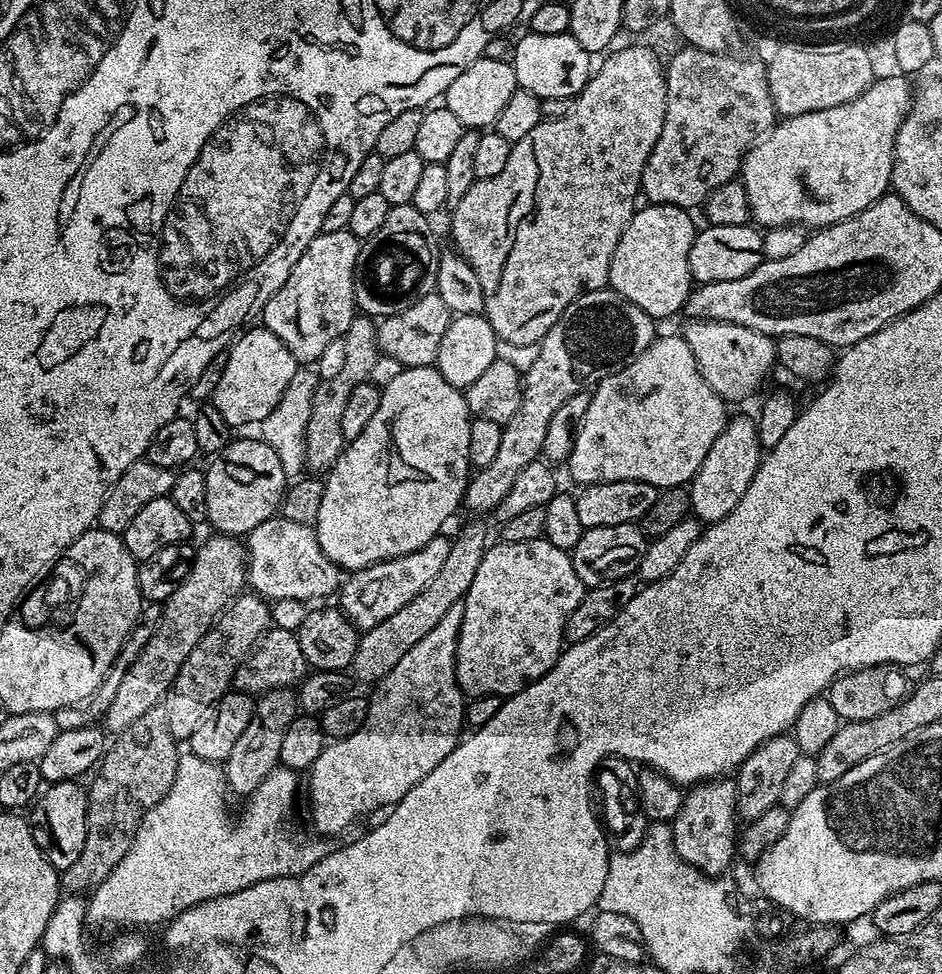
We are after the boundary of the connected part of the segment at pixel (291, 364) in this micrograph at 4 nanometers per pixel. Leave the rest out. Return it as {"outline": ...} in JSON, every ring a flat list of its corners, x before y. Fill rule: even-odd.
{"outline":[[251,328,227,349,229,361,210,399,218,414,222,414,222,418,236,430,243,424,259,425,266,414,278,406,278,398,282,398,286,386,290,386,290,378,294,378,298,367,294,354,286,350,284,343,269,328]]}

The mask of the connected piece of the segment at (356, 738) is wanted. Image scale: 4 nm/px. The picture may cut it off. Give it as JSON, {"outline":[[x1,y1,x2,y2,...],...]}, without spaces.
{"outline":[[463,603,450,606,439,622,430,629,430,634,425,634,406,654,371,689,372,696,368,700,368,713,366,722,354,734,341,740,332,740,325,743,322,754,307,769,308,800,312,803,312,820,321,837,336,836,344,832,359,816,367,812,376,812,379,808,387,809,395,806,426,774,455,750,462,739,462,731,466,721,464,718,464,705,466,693,460,688,456,677,456,647,458,634,462,626]]}

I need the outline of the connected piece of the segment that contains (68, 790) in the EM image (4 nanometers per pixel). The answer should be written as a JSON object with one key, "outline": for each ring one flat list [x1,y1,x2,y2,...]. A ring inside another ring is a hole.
{"outline":[[63,780,57,784,48,784,31,805,30,823,34,842,42,850,46,859,63,874,82,854,86,842,86,822,88,821,88,793,83,783,75,780]]}

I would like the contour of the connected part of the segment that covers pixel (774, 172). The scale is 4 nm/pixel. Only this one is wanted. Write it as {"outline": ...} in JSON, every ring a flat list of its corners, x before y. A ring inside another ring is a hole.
{"outline":[[903,75,873,79,871,86,862,94,858,94,858,98,854,98,842,106,830,106,830,110,814,110,810,114,798,114,797,116,789,116,781,119,773,127,771,132,751,145,748,153,744,156,744,162,741,164,738,173,739,179,742,181,746,194,748,195,748,201,750,202,750,210,752,211,751,219,764,230,786,227,788,225,801,225,808,230,819,230,827,228,830,224,842,222,862,210,866,210,876,200,881,200,889,191,892,183,892,163,894,162,893,152,896,134,902,126,904,116,908,113,908,107,912,104,914,95,913,87,909,87,904,80,907,79]]}

